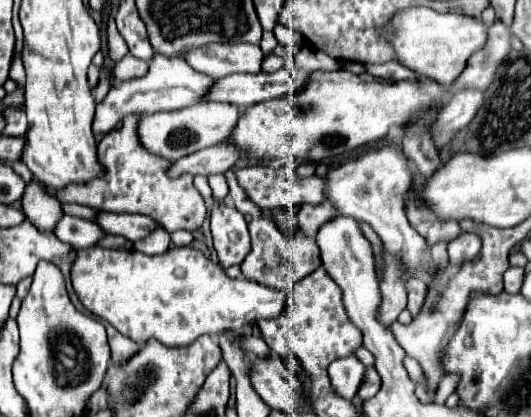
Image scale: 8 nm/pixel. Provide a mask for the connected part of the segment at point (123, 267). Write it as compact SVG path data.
M102 246L76 250L70 278L84 308L140 344L154 338L164 346L186 346L202 334L232 332L262 318L276 318L288 302L286 292L228 278L216 262L188 246L158 256Z

